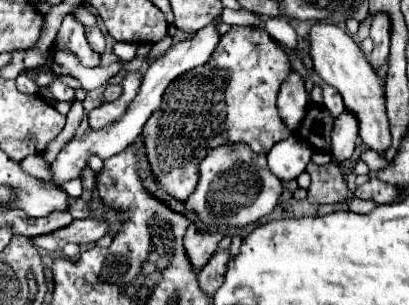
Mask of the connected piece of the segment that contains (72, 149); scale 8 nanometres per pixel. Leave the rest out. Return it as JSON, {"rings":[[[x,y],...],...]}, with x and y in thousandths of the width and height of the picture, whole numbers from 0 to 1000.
{"rings":[[[513,75],[504,95],[489,95],[469,121],[460,121],[460,128],[421,148],[421,161],[406,180],[396,180],[377,207],[367,207],[367,226],[352,246],[352,266],[347,266],[347,285],[342,285],[337,311],[328,318],[328,331],[313,344],[313,364],[289,397],[279,397],[274,410],[259,410],[249,423],[215,423],[200,449],[171,456],[147,489],[142,515],[127,528],[127,574],[132,574],[127,593],[132,593],[132,607],[152,607],[156,593],[196,580],[200,554],[215,541],[215,521],[225,508],[240,508],[244,521],[264,521],[264,515],[274,515],[284,502],[298,502],[313,475],[323,475],[337,456],[337,443],[347,436],[347,416],[362,397],[362,384],[386,357],[396,305],[406,298],[406,279],[416,266],[425,266],[435,246],[445,246],[445,239],[455,239],[455,233],[465,233],[474,220],[504,213],[504,200],[523,174],[523,154],[533,148],[533,134],[538,134],[533,75]]]}

